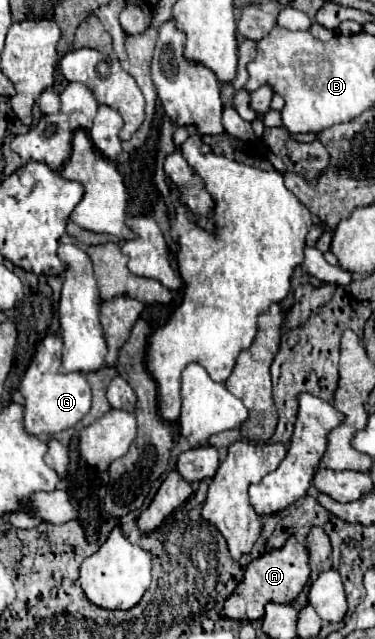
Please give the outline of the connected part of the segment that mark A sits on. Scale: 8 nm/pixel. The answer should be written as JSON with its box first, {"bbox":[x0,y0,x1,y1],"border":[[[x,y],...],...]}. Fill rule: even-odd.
{"bbox":[224,537,310,621],"border":[[[290,537],[284,543],[284,547],[264,553],[262,557],[254,559],[246,567],[244,579],[236,585],[234,593],[224,603],[224,613],[226,613],[226,617],[236,619],[236,621],[262,619],[264,605],[268,601],[272,601],[272,603],[292,603],[298,597],[298,593],[302,591],[302,587],[306,585],[308,575],[310,575],[308,549],[304,545],[300,545],[294,537]]]}

